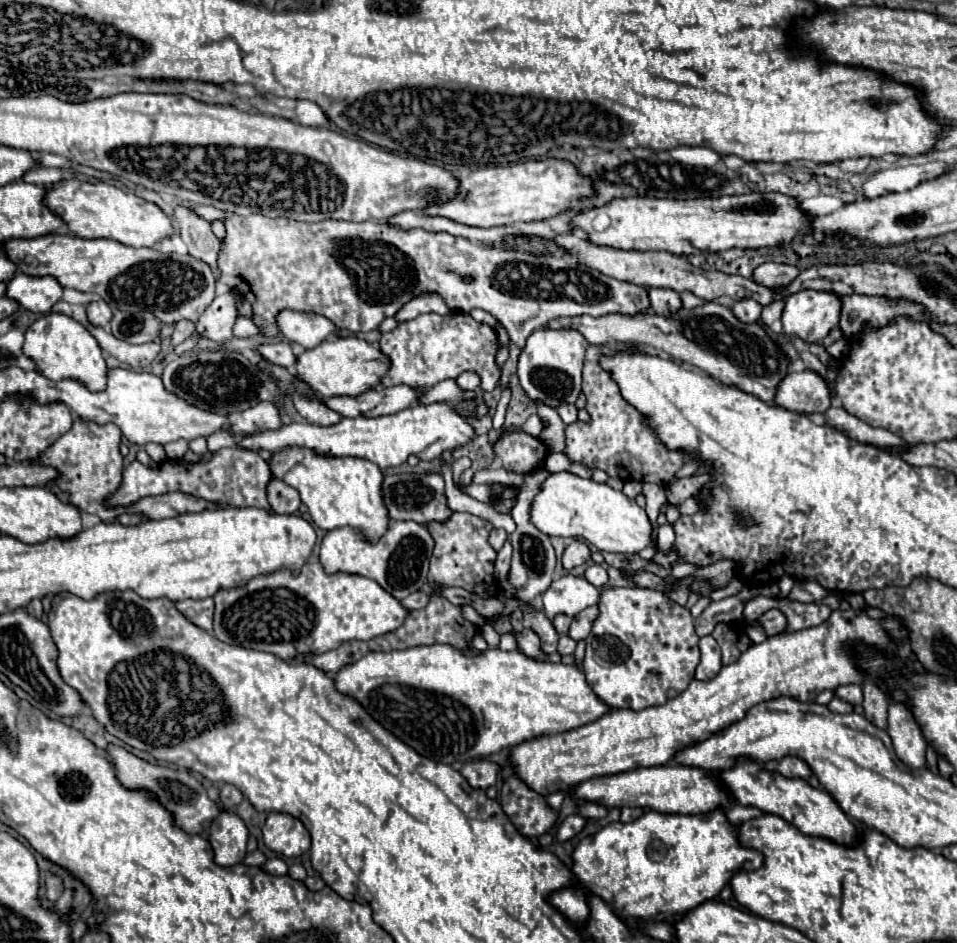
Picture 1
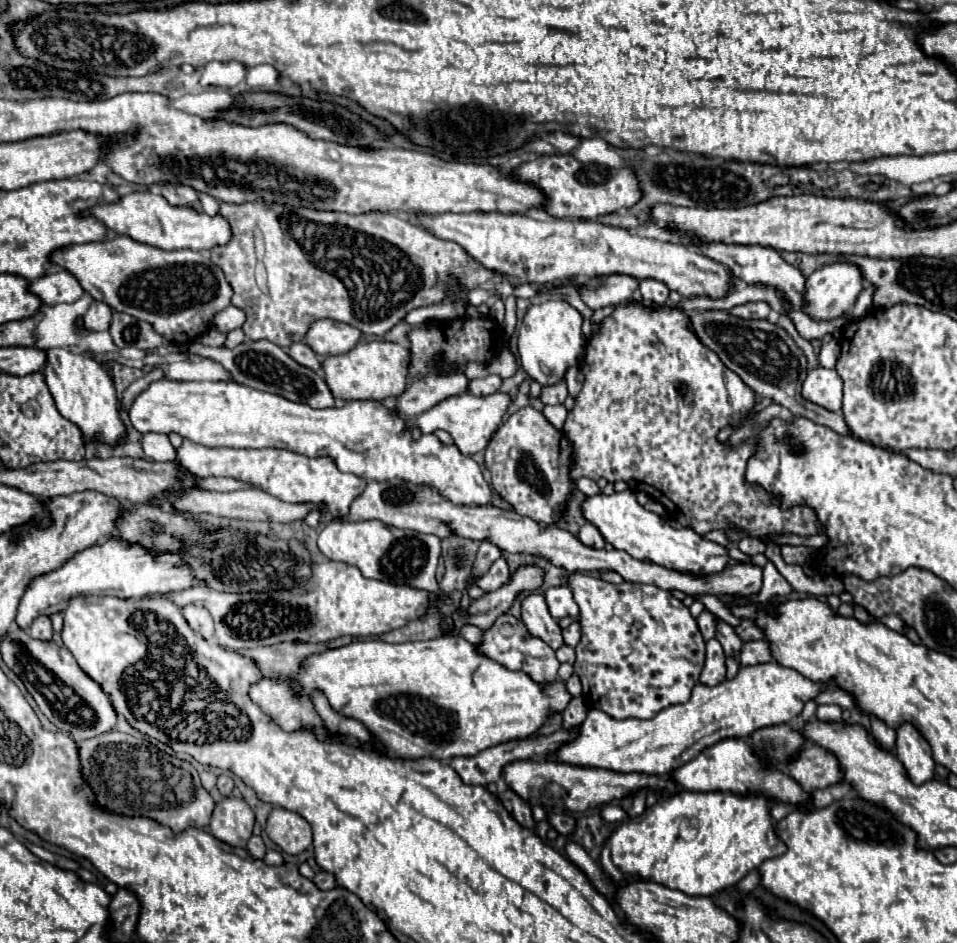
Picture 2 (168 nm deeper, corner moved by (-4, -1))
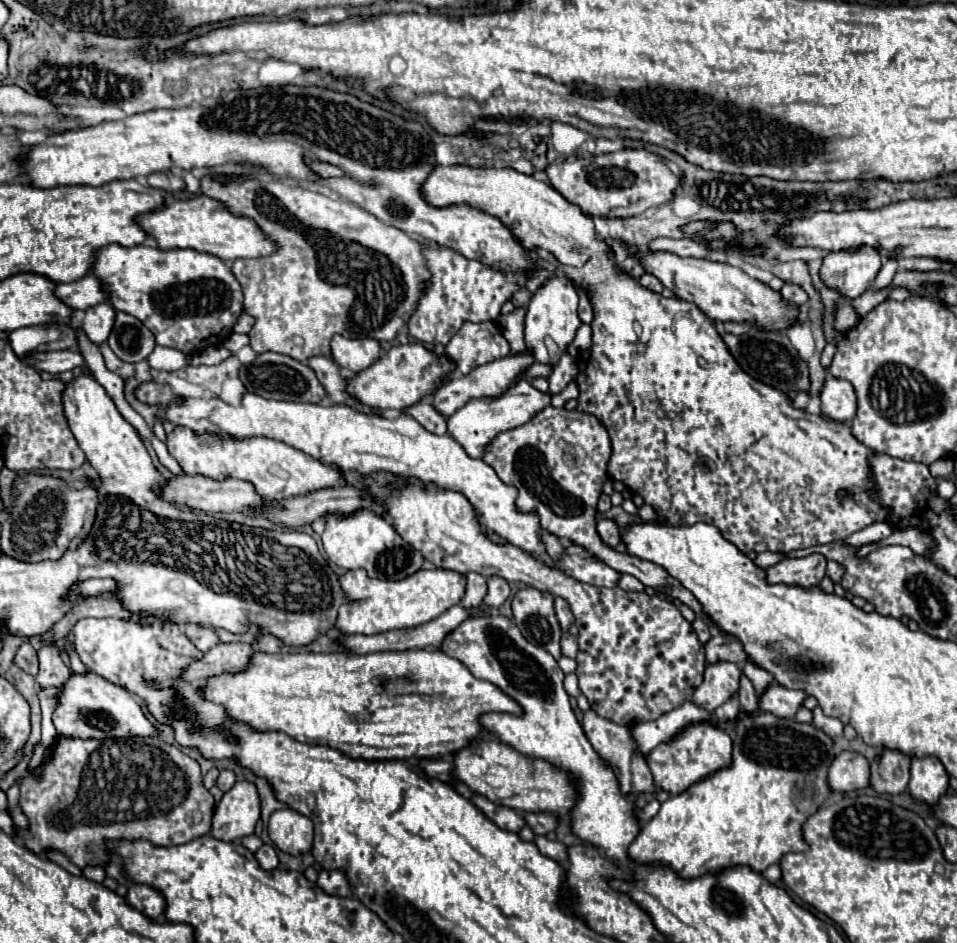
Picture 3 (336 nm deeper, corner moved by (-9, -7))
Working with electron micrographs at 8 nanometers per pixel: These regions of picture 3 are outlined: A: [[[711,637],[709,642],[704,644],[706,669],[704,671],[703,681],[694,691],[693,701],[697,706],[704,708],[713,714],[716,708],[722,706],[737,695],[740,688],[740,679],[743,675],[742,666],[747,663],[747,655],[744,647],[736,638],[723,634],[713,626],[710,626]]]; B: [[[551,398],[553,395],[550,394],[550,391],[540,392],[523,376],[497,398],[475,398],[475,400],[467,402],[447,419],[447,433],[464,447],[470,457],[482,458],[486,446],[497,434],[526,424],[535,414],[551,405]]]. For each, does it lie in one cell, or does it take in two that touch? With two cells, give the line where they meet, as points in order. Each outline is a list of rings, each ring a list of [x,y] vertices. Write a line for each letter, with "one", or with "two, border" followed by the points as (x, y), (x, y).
A: two, border (707, 665), (718, 661), (731, 661), (741, 666)
B: one

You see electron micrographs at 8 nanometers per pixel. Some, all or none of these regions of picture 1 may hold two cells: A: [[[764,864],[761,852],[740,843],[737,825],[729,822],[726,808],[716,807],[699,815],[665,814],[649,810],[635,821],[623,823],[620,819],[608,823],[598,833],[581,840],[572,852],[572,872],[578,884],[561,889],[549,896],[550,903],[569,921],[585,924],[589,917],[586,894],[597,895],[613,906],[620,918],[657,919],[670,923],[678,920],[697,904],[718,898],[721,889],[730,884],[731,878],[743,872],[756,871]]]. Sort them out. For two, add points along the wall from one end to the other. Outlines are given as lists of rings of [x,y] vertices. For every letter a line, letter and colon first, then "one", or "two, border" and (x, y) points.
A: one

